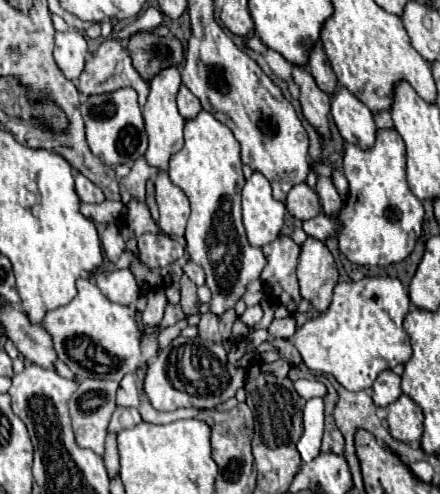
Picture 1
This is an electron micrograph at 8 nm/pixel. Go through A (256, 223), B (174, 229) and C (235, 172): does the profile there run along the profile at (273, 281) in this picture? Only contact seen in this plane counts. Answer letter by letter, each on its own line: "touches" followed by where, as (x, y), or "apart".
A: touches (271, 241)
B: apart
C: touches (266, 262)

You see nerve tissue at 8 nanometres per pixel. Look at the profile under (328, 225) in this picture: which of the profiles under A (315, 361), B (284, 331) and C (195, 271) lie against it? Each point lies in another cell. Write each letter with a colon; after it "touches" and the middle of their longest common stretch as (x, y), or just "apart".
A: apart
B: apart
C: apart

